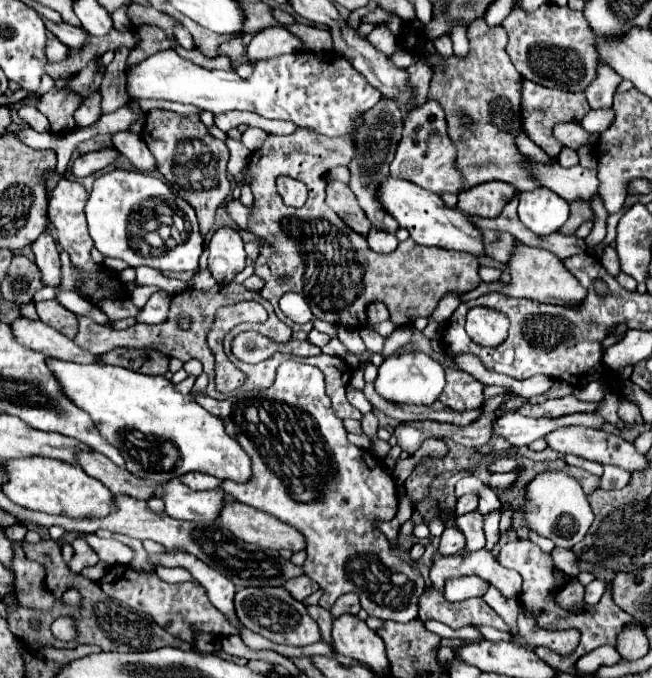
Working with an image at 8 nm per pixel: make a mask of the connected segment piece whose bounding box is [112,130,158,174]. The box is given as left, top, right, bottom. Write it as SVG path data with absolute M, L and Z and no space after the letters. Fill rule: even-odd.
M116 132L112 134L112 144L118 152L126 154L126 158L134 164L136 170L144 172L144 174L158 174L158 166L156 166L156 158L150 154L148 146L144 146L142 138L132 134L132 132Z

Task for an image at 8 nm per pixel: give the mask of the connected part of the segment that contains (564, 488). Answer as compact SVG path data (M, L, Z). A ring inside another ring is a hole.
M562 470L540 472L540 474L536 474L534 480L530 480L526 484L522 512L524 512L524 526L530 532L550 538L558 548L568 548L568 550L584 538L584 534L588 532L588 528L594 520L592 508L588 504L588 498L580 486L580 482Z

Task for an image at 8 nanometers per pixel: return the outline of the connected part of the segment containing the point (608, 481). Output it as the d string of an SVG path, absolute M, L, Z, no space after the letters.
M604 466L600 488L624 488L630 482L630 474L618 466Z

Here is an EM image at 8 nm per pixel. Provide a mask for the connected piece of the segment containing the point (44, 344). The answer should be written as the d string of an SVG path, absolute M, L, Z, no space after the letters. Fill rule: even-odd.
M16 318L10 324L10 330L18 344L22 344L30 350L42 352L46 356L64 358L64 360L72 360L72 362L100 362L98 356L94 356L86 350L80 350L80 346L76 346L74 340L66 338L64 334L46 326L40 320Z

